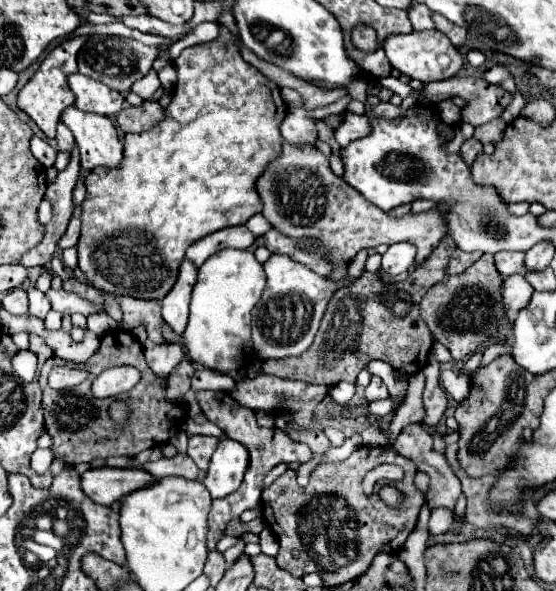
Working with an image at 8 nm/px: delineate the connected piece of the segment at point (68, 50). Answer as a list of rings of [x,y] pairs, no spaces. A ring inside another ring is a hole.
[[[77,36],[77,38],[69,38],[63,40],[59,46],[55,46],[47,58],[41,62],[41,66],[37,68],[37,72],[29,78],[29,82],[21,88],[19,96],[17,96],[17,106],[45,132],[45,136],[55,138],[55,126],[59,122],[61,112],[71,106],[75,102],[75,96],[71,96],[69,86],[67,86],[67,76],[77,72],[77,52],[79,48],[87,42],[87,38],[91,36]]]

